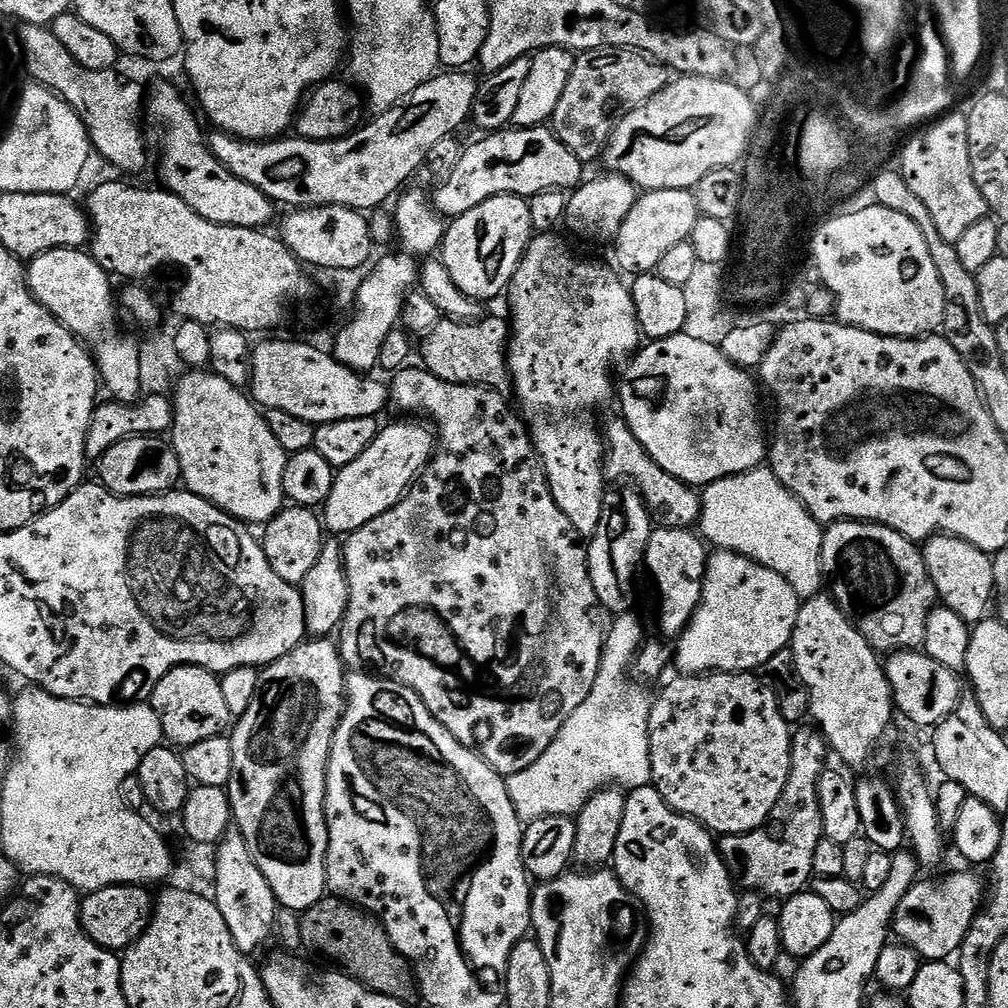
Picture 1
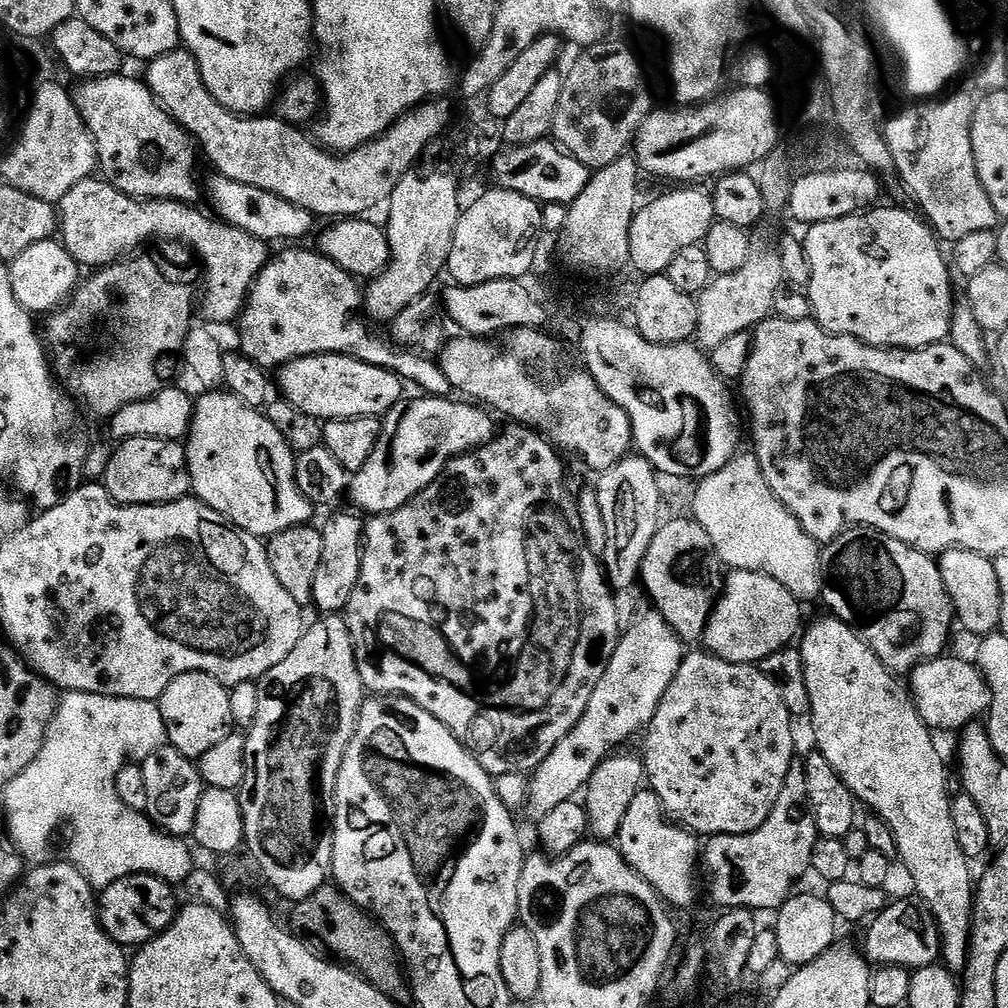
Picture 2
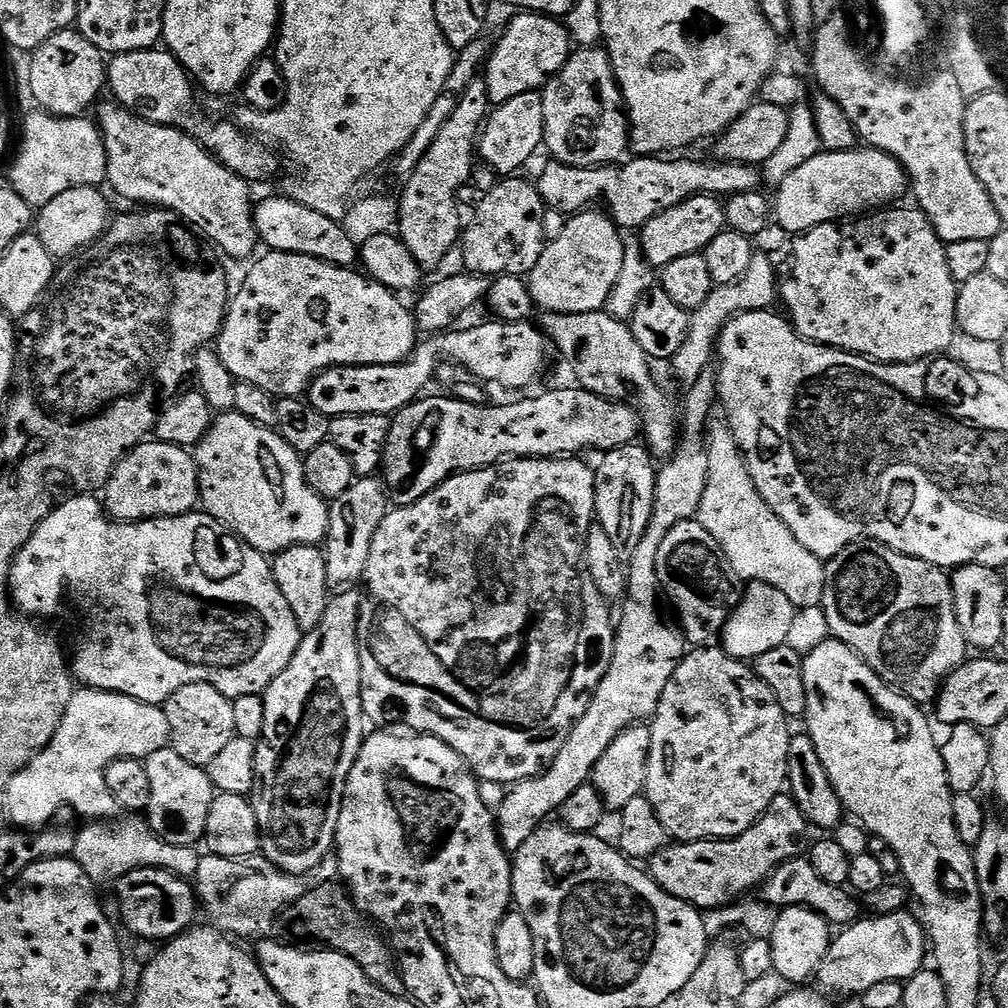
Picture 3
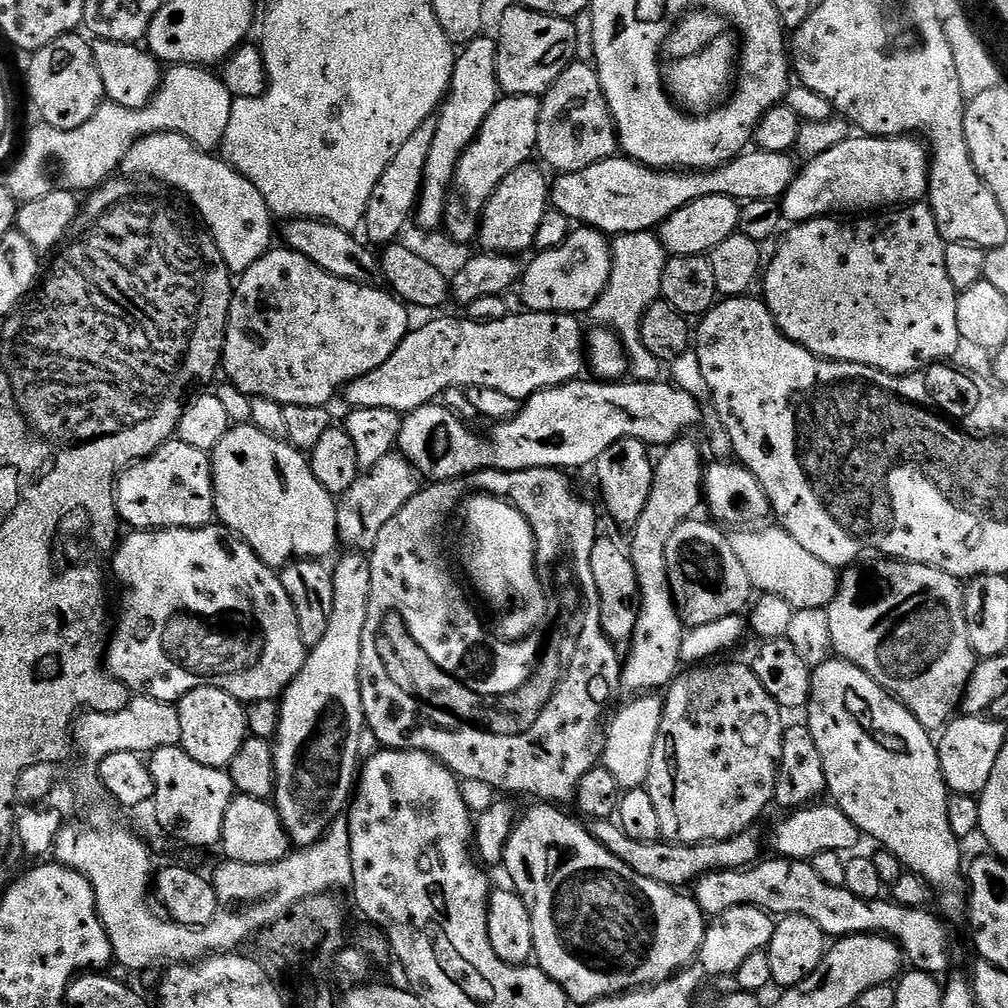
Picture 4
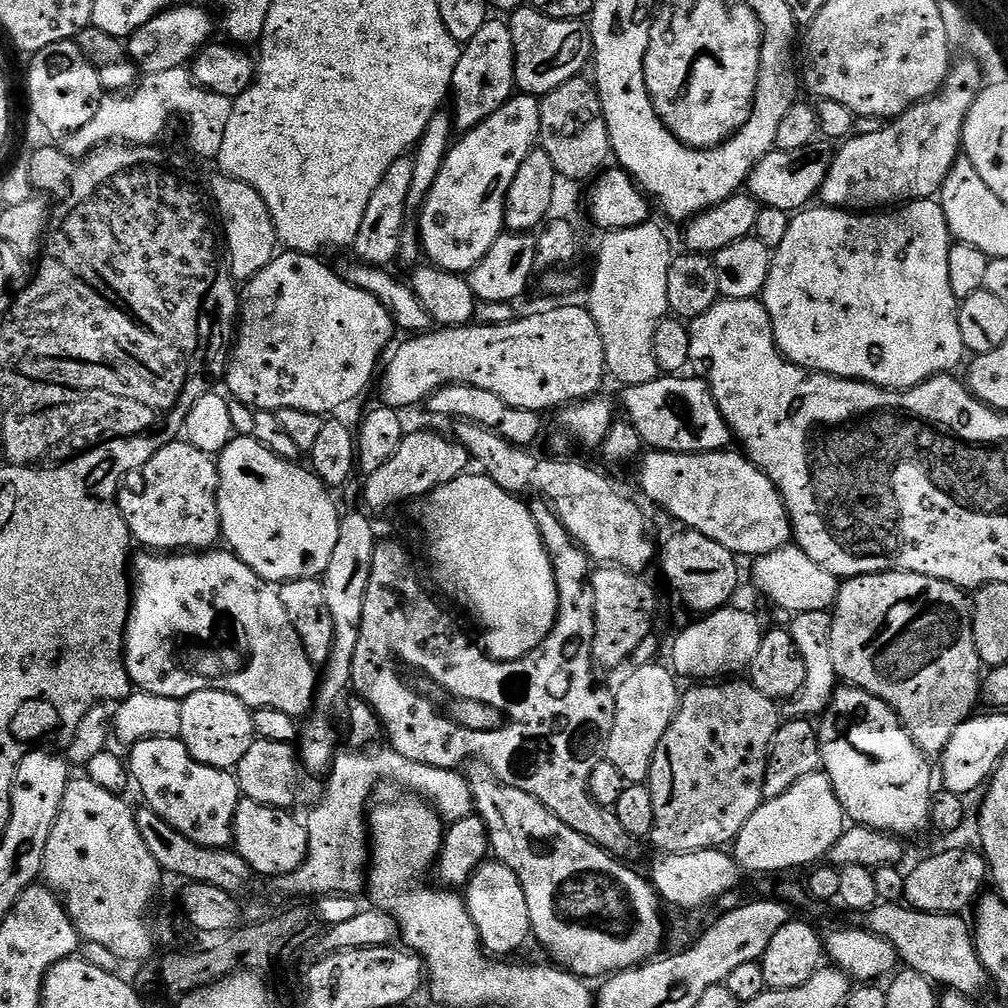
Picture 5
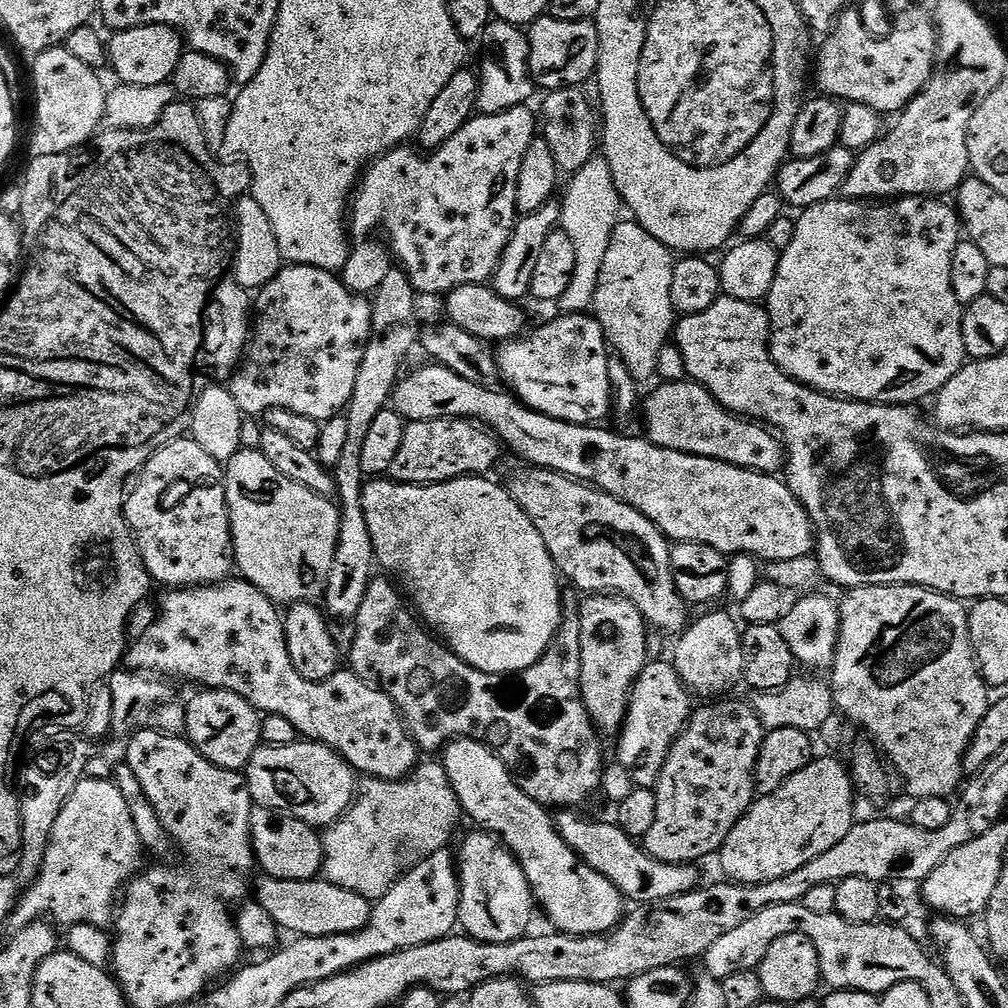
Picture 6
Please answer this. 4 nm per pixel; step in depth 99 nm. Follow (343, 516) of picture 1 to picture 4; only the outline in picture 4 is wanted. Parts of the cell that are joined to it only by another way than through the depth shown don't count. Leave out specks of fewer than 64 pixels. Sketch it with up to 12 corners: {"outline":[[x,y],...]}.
{"outline":[[571,380],[492,437],[439,402],[403,417],[428,482],[490,468],[573,470],[610,446],[667,446],[702,424],[668,382]]}

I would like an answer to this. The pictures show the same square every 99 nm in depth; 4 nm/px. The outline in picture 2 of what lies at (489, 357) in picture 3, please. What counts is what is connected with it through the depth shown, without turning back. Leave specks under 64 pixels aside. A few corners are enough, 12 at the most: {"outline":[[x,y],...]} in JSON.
{"outline":[[338,352],[289,360],[279,395],[321,422],[383,418],[396,373]]}

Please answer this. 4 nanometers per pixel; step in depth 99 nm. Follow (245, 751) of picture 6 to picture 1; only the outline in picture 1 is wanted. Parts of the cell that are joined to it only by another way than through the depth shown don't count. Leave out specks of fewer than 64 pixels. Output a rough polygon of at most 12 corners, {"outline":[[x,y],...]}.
{"outline":[[181,664],[150,703],[181,749],[234,720],[220,676]]}

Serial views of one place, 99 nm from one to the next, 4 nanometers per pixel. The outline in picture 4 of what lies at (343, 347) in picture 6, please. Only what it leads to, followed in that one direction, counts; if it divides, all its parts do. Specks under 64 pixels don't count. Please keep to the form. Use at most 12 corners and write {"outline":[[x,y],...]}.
{"outline":[[276,246],[233,289],[222,368],[328,406],[410,331],[404,301]]}

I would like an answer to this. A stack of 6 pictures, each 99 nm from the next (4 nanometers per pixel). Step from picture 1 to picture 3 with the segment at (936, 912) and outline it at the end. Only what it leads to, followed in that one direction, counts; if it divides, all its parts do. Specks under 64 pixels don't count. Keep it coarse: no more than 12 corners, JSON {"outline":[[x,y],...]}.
{"outline":[[905,910],[837,931],[815,983],[858,998],[925,967],[925,925]]}

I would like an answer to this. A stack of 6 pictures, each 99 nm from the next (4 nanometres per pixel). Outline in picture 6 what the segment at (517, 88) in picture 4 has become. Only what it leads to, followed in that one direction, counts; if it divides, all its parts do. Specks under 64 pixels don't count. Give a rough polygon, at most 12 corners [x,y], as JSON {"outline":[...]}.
{"outline":[[545,14],[527,25],[537,89],[593,79],[600,35],[592,20]]}

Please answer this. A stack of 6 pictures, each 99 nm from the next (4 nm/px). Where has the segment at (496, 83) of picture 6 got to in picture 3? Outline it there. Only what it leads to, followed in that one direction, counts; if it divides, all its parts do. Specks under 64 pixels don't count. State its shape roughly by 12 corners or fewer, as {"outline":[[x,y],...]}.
{"outline":[[466,86],[398,196],[400,241],[436,270],[462,236],[456,191],[490,115]]}

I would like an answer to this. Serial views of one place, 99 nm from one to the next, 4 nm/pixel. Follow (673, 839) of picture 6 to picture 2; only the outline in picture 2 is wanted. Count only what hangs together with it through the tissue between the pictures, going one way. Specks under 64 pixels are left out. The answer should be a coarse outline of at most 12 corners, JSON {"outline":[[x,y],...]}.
{"outline":[[689,651],[646,780],[705,837],[766,822],[794,717],[756,664]]}

